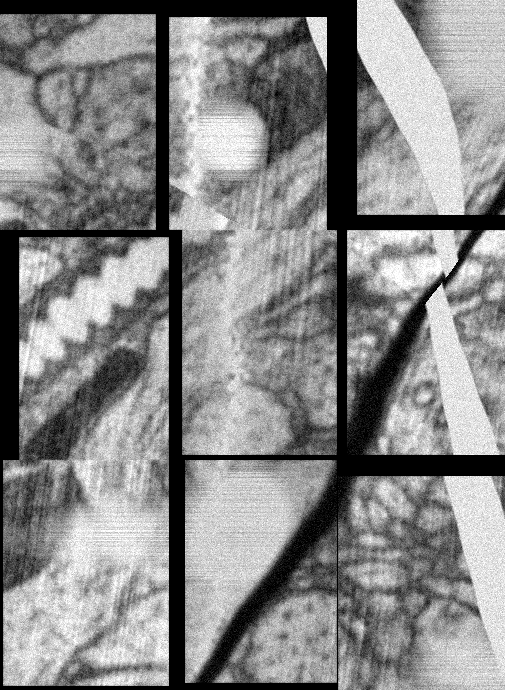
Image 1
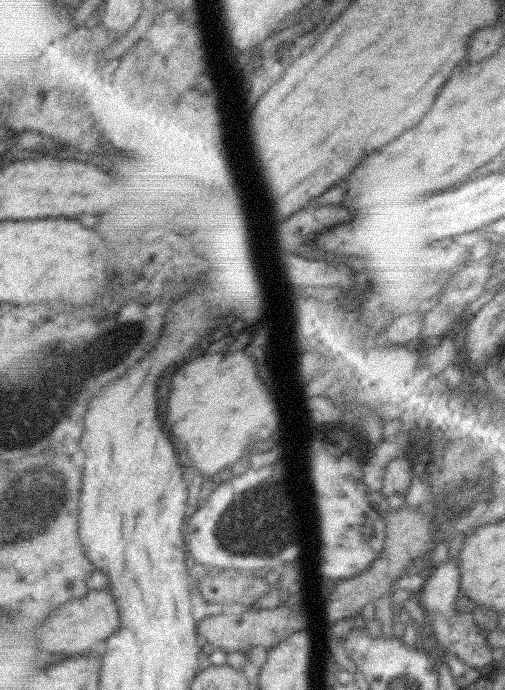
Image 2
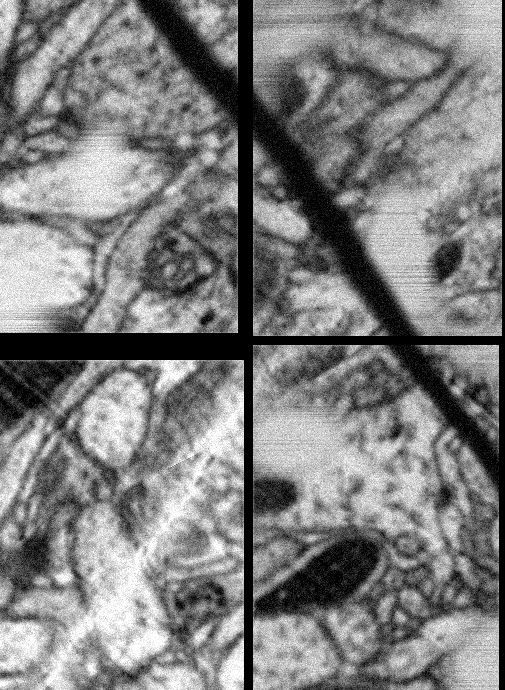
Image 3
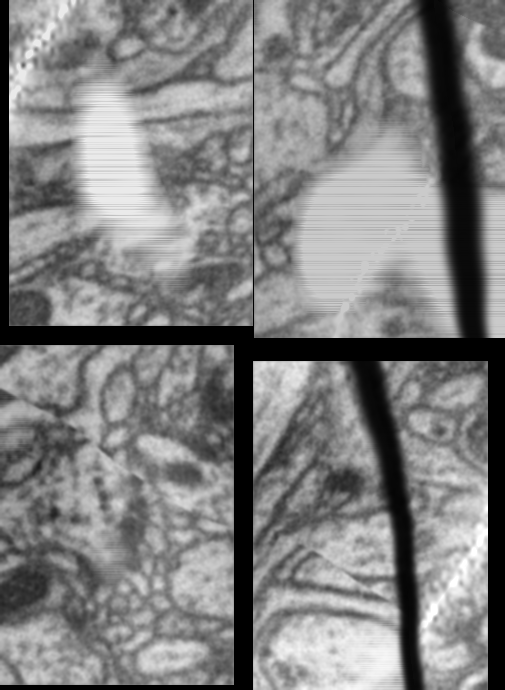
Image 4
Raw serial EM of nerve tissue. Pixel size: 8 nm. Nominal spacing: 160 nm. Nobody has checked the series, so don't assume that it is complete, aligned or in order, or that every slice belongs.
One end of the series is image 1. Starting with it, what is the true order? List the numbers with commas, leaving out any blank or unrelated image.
1, 2, 3, 4

